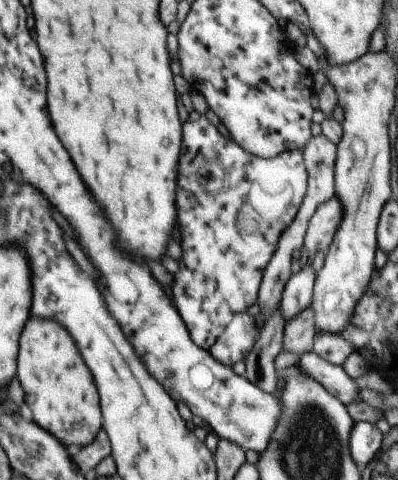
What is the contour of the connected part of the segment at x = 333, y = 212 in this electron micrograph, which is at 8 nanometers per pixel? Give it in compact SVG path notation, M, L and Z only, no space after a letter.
M334 196L320 205L310 219L303 246L309 254L326 253L343 217L343 203Z

